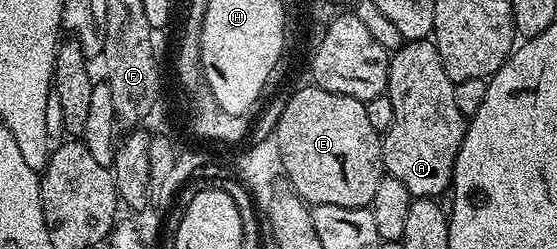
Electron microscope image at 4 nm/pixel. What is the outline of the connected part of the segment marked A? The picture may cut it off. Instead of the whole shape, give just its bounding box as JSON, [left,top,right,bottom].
[382,38,467,199]

